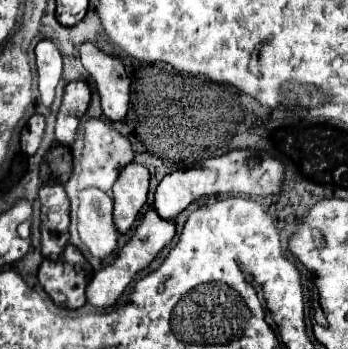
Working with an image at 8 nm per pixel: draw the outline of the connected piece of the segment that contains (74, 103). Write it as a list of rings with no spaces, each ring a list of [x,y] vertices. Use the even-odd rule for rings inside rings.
[[[72,81],[64,89],[62,107],[58,111],[56,121],[56,139],[64,145],[74,143],[76,131],[80,125],[80,117],[86,113],[90,105],[90,87],[84,81]]]

